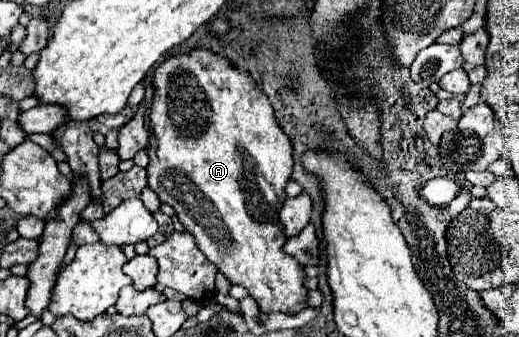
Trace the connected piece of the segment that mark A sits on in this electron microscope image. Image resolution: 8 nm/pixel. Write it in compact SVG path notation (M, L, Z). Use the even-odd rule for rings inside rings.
M193 50L167 58L153 76L155 98L149 114L149 188L163 204L175 208L185 230L195 238L199 250L217 266L231 284L249 290L259 312L299 314L307 308L307 286L303 266L283 250L285 232L279 210L287 200L285 186L293 174L293 148L281 132L267 96L257 90L249 74L235 70L223 56L209 50Z

